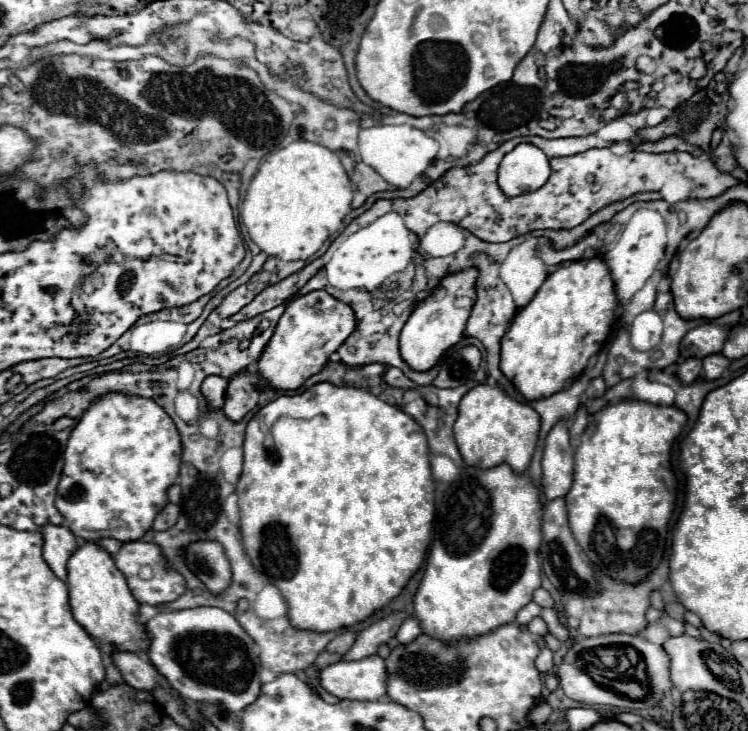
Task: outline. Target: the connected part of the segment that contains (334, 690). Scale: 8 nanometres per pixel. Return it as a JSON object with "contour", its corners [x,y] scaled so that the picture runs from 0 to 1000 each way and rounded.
{"contour":[[[503,895],[489,903],[463,906],[455,903],[425,919],[428,936],[455,958],[505,960],[516,955],[516,908]]]}

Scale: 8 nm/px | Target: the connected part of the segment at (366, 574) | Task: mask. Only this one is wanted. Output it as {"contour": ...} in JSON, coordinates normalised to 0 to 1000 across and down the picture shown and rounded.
{"contour":[[[428,523],[412,531],[406,539],[369,544],[332,577],[326,602],[326,646],[321,651],[321,659],[316,662],[324,744],[329,758],[334,761],[337,774],[345,777],[345,785],[353,791],[353,796],[369,802],[382,818],[385,848],[393,859],[414,865],[444,865],[468,859],[479,851],[487,851],[503,834],[521,826],[564,774],[578,736],[578,711],[582,709],[580,672],[575,616],[567,588],[545,566],[540,566],[529,555],[505,547],[505,542],[495,539],[492,534]]]}

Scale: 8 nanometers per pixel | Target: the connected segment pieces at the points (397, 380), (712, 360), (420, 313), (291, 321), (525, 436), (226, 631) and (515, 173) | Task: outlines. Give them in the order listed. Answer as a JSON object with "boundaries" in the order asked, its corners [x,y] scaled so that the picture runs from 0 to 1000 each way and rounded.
{"boundaries":[[[[519,503],[516,512],[513,512],[513,523],[524,531],[537,531],[537,534],[545,534],[545,531],[553,531],[553,525],[532,506],[532,503]]],[[[960,484],[960,487],[944,487],[944,492],[939,492],[939,495],[941,495],[941,514],[944,514],[944,520],[963,517],[965,509],[971,506],[971,498],[976,498],[976,492],[968,490],[965,484]]],[[[634,367],[623,369],[623,372],[610,372],[607,378],[594,378],[588,383],[588,391],[580,394],[578,405],[556,419],[556,424],[551,427],[551,432],[545,435],[545,440],[540,443],[540,449],[535,454],[535,487],[551,506],[570,509],[570,506],[580,503],[586,498],[588,487],[602,473],[615,468],[615,462],[620,457],[620,443],[623,443],[631,416],[636,410],[636,405],[634,405],[636,378],[639,378],[639,372],[634,372]]],[[[420,397],[398,405],[382,416],[372,446],[356,471],[345,498],[345,534],[396,534],[414,514],[436,501],[439,487],[449,482],[460,465],[473,454],[473,427],[468,419],[447,410],[433,397]]],[[[652,525],[634,528],[618,544],[615,558],[612,558],[612,575],[607,577],[610,607],[612,607],[612,616],[615,616],[615,621],[618,621],[618,627],[626,637],[636,637],[636,640],[650,643],[650,640],[660,640],[660,637],[668,637],[668,635],[679,635],[687,643],[687,648],[701,648],[703,640],[709,637],[709,627],[714,621],[717,602],[719,602],[719,588],[722,588],[719,564],[714,564],[706,553],[676,542],[666,528],[658,531]]],[[[257,832],[214,837],[195,851],[203,873],[198,900],[225,936],[249,958],[291,963],[307,974],[326,974],[348,952],[348,903],[340,876],[318,848],[297,832]]],[[[693,197],[666,230],[666,254],[676,268],[695,268],[725,257],[735,244],[733,213],[711,200]]]]}

